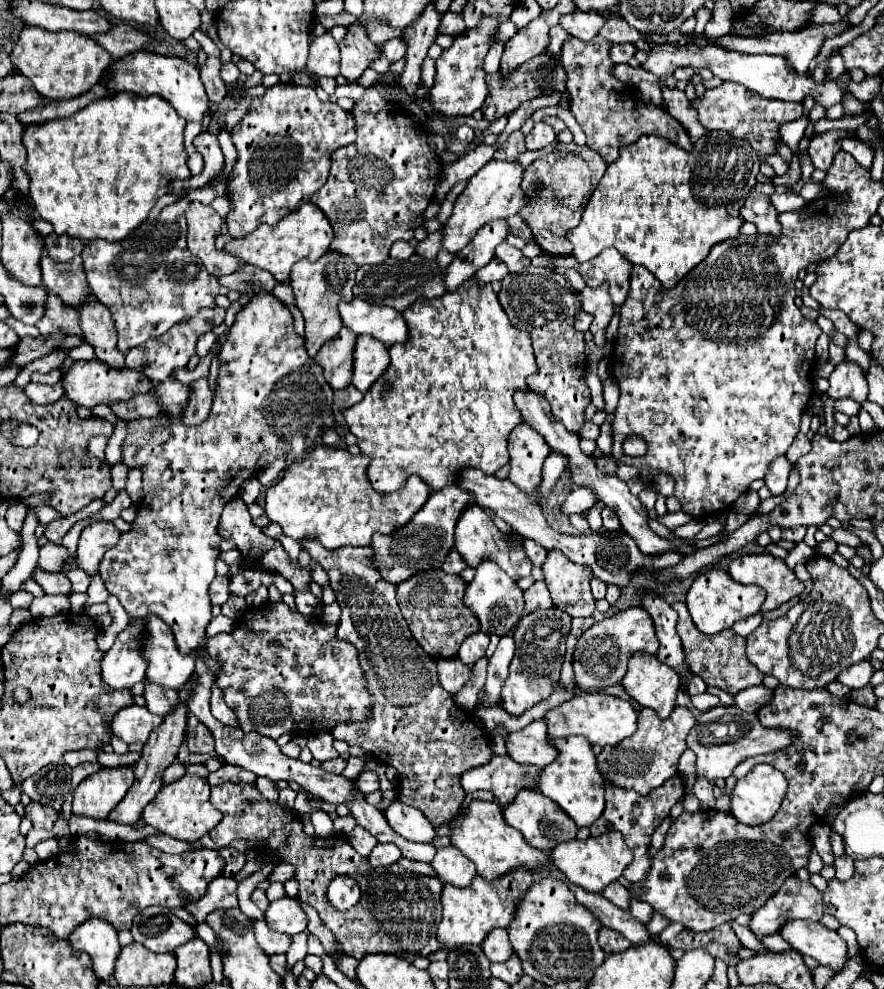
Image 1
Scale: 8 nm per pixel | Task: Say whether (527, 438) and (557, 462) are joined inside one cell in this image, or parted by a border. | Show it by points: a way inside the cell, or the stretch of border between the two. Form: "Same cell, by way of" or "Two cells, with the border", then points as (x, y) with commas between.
Two cells, with the border (538, 497), (539, 485), (542, 481), (543, 465), (545, 459), (547, 459), (549, 453), (551, 453), (552, 450)

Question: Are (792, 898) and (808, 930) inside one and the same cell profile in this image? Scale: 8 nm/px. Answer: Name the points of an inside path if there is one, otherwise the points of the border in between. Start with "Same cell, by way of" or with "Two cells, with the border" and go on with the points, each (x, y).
Two cells, with the border (780, 934), (783, 925), (786, 925), (787, 921), (802, 919), (819, 922)

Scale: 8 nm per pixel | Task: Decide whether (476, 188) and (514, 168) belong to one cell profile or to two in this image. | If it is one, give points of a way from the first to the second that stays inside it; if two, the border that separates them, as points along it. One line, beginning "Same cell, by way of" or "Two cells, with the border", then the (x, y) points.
Same cell, by way of (495, 175)

